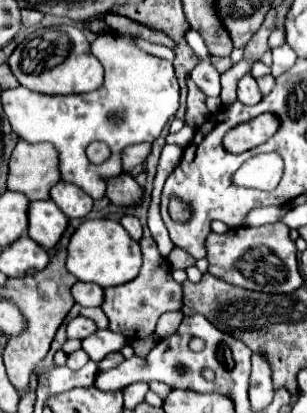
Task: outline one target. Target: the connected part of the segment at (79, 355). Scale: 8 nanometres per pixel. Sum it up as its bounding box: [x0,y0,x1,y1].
[68,349,88,371]

